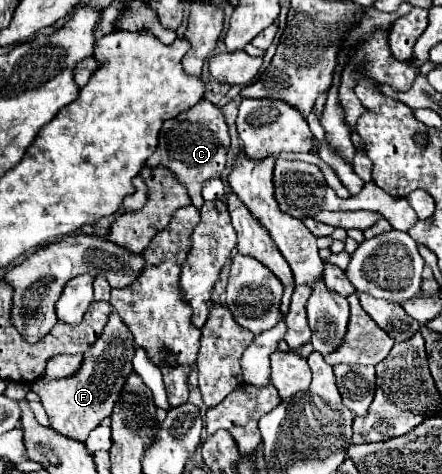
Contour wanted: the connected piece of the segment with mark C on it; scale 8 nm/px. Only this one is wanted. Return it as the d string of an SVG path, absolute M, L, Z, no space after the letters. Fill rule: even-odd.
M201 100L191 110L181 112L179 116L163 122L157 150L145 162L145 168L157 168L157 166L169 168L175 180L187 188L191 204L201 208L203 206L201 186L207 178L221 176L225 168L227 150L229 150L229 132L227 132L227 124L223 120L221 108L217 108L209 100Z

